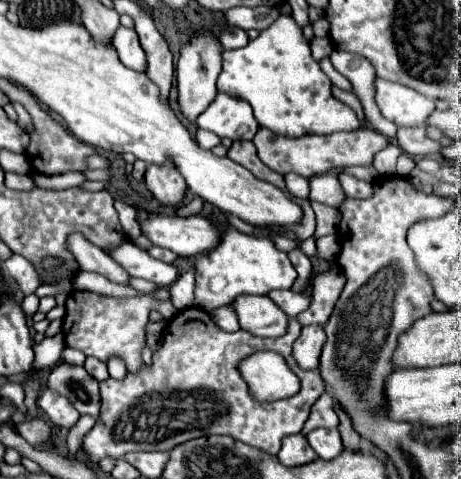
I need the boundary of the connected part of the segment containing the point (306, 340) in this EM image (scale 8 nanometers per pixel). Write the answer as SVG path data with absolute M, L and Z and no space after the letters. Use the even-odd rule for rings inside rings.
M305 326L301 336L293 344L293 358L303 370L317 368L321 348L325 344L325 332L321 326Z

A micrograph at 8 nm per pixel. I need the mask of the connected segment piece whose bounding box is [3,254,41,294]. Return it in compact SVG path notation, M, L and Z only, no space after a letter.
M13 254L9 260L5 260L3 268L15 278L15 282L19 284L23 294L33 294L41 286L41 280L39 280L33 264L19 254Z

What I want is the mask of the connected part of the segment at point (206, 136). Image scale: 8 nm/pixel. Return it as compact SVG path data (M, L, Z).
M197 130L195 140L197 140L197 144L199 144L201 148L205 148L205 150L211 150L211 148L215 148L217 144L221 144L221 138L217 138L215 134L211 134L211 132L207 132L207 130Z

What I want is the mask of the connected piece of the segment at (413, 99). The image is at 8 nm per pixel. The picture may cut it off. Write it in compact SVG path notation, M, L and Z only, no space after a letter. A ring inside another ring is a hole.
M383 78L375 80L375 102L381 114L397 126L423 126L435 110L433 100Z

